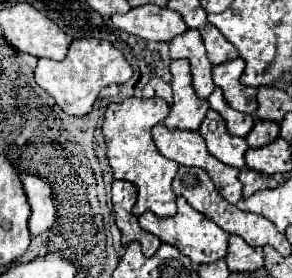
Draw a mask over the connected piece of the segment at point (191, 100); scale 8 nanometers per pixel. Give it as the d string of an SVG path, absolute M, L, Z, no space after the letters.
M172 60L172 90L174 90L174 104L170 108L164 126L170 130L190 130L196 132L210 110L208 102L198 98L192 88L192 74L190 62L186 60Z

